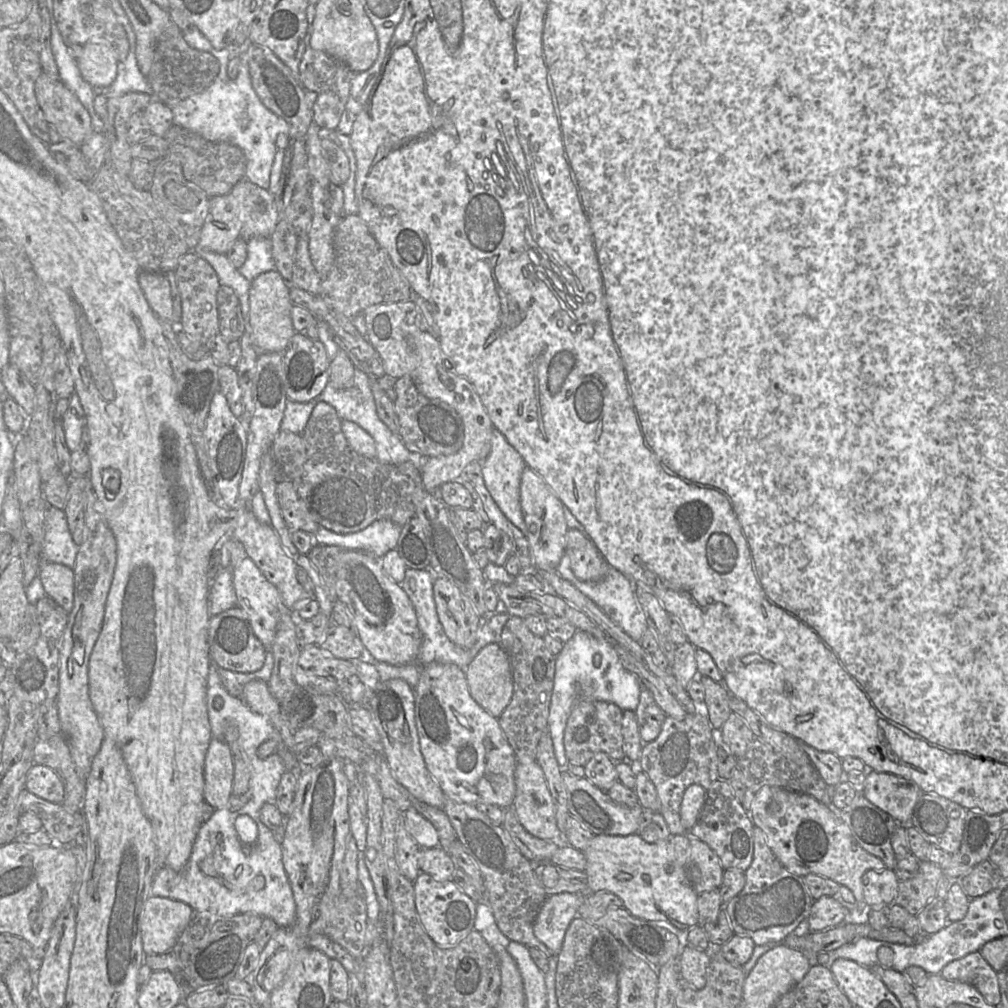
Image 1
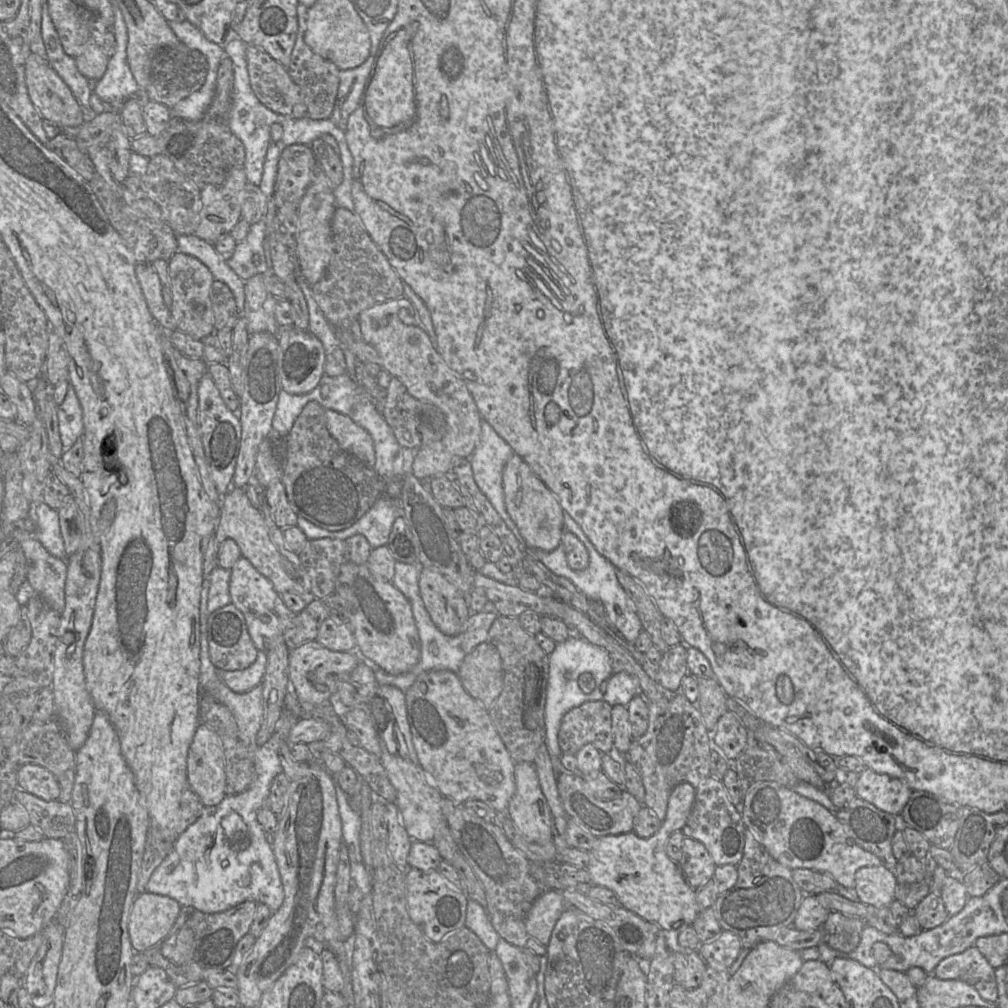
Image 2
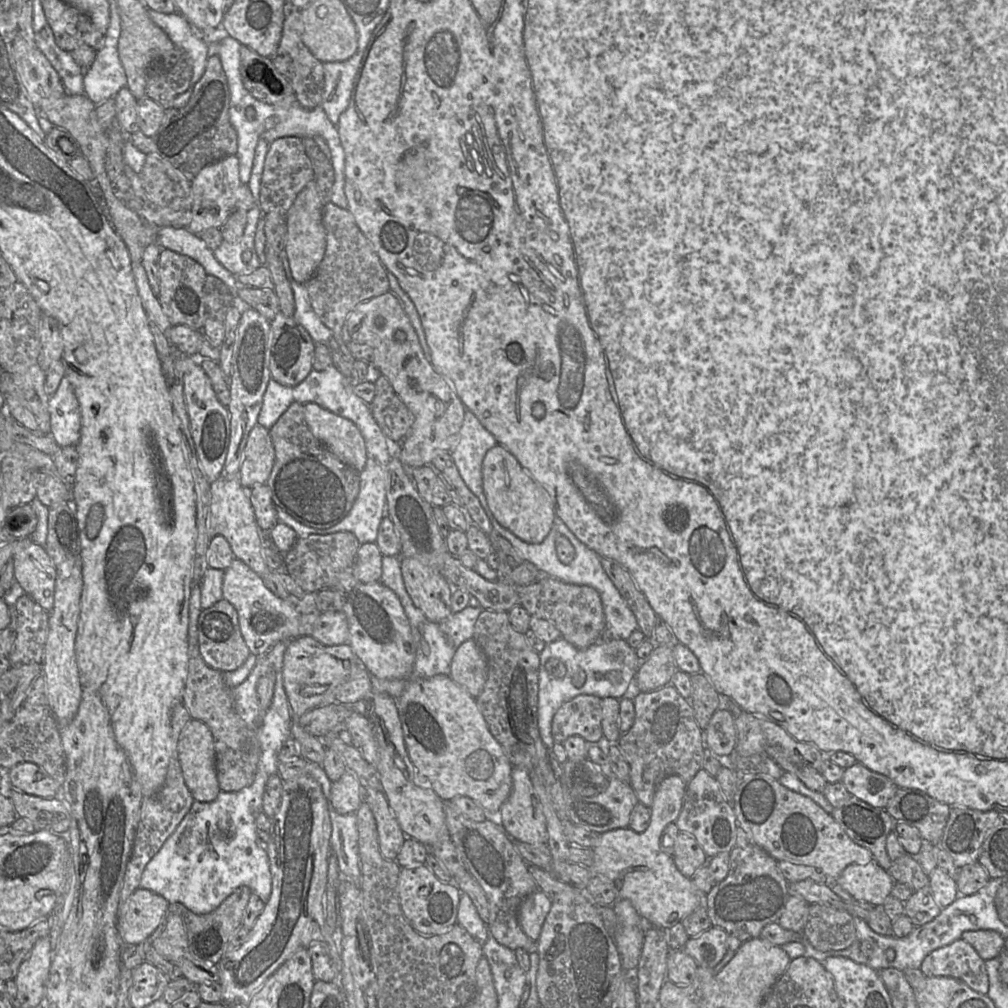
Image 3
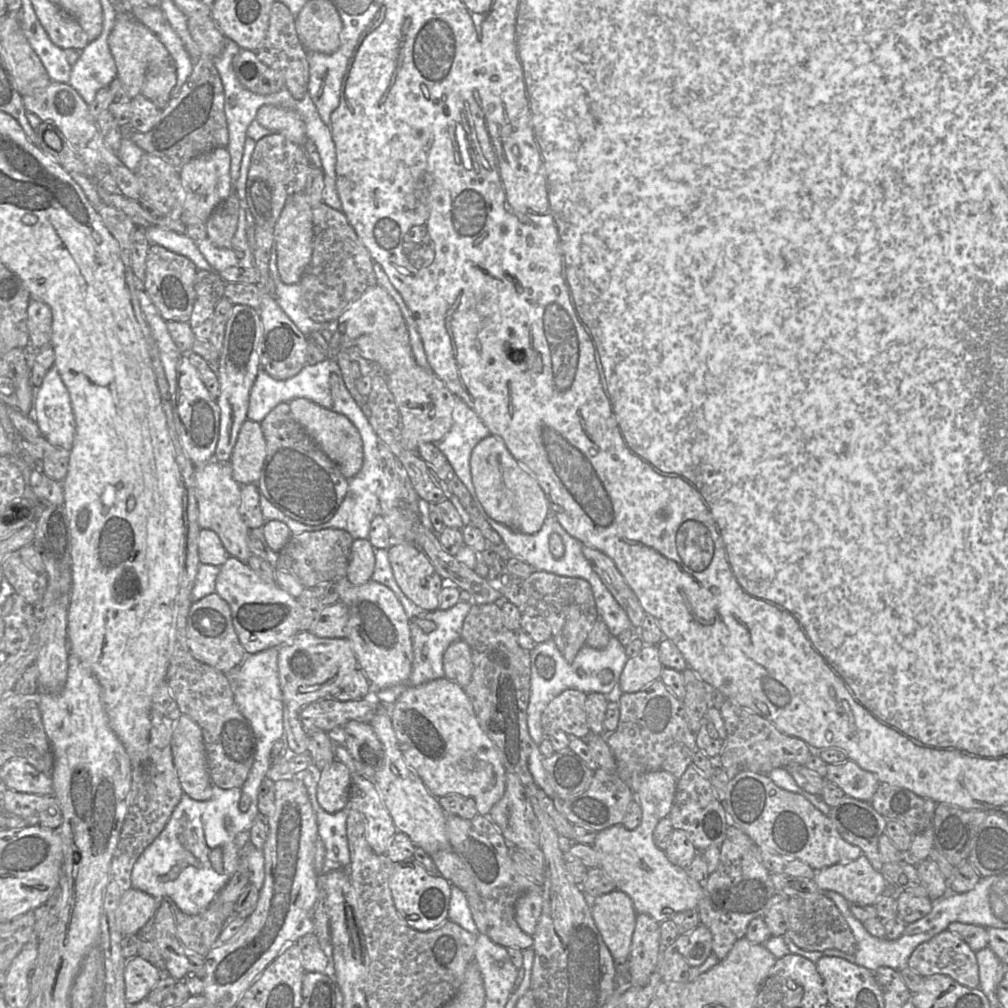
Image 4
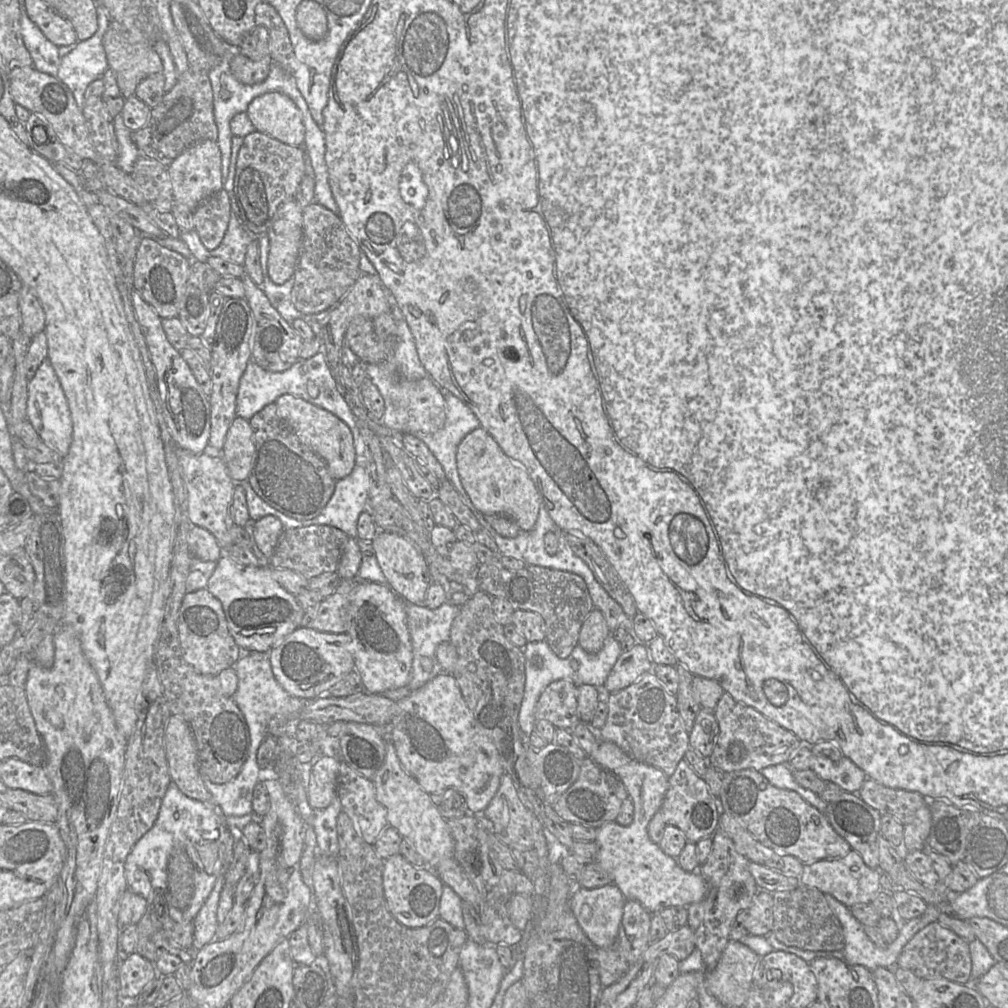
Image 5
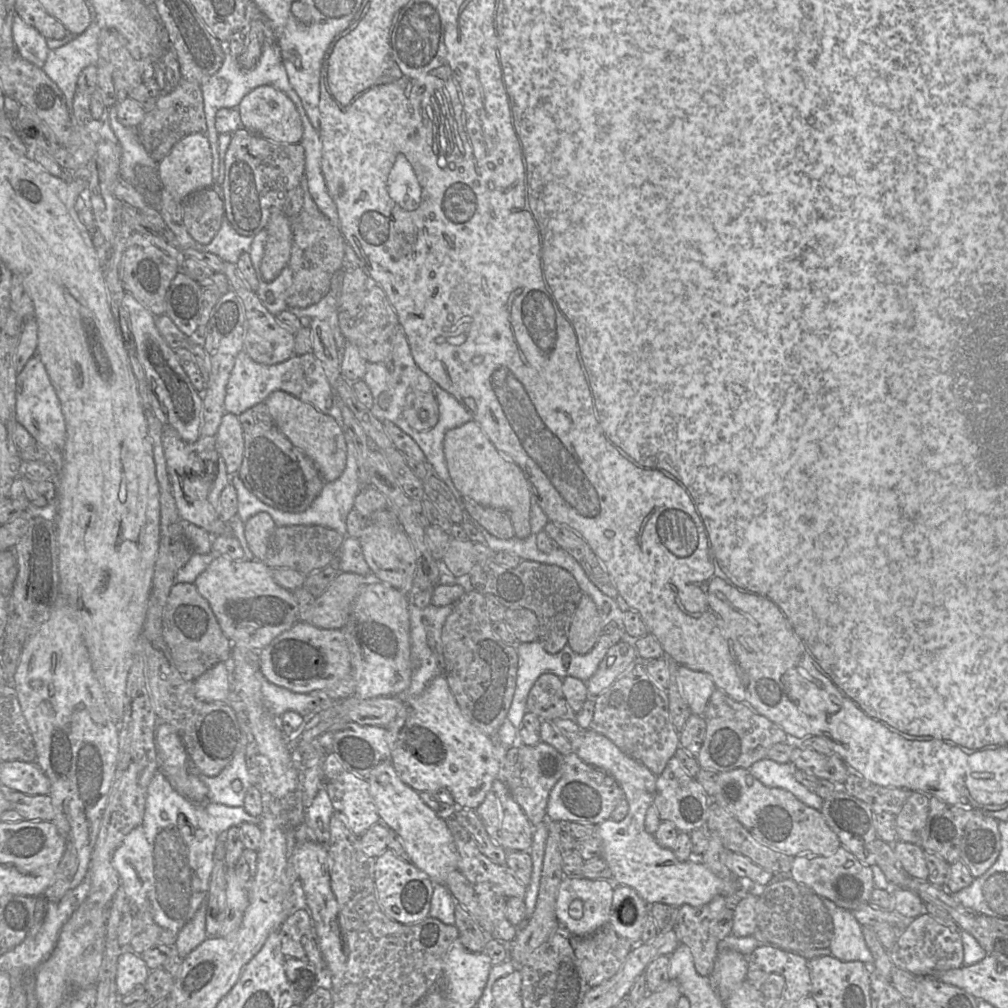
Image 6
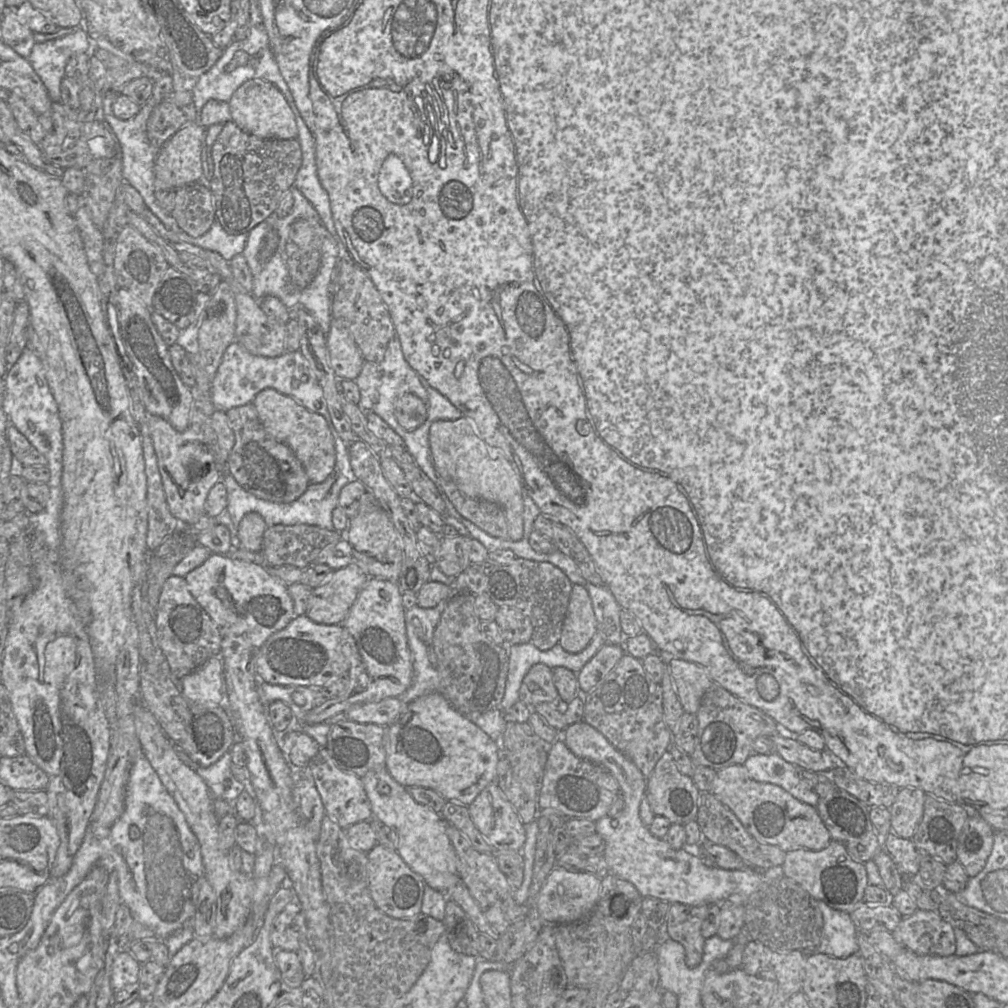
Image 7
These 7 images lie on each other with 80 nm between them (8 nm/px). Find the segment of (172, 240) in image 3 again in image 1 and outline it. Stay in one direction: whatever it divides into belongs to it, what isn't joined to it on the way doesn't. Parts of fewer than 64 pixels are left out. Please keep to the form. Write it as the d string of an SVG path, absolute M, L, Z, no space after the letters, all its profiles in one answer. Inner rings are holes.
M197 246L193 250L196 254L204 258L216 271L221 285L232 288L239 299L241 312L247 325L249 321L249 291L251 282L245 278L225 254L218 254Z

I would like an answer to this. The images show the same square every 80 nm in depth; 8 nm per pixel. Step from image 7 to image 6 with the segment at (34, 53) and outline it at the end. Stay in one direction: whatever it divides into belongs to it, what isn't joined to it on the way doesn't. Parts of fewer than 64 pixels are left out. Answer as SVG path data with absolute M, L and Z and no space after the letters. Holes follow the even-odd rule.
M87 1L91 24L85 32L56 49L49 51L42 70L63 92L72 115L72 103L81 71L99 62L98 37L100 28L95 20L93 5Z

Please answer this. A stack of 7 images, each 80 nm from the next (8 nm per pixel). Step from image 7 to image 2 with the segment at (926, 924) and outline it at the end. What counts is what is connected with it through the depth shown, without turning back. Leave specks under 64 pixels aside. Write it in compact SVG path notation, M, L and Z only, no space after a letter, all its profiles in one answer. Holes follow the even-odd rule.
M972 946L941 960L932 975L942 980L964 981L973 986L984 1000L996 1003L998 990L994 971L979 950Z

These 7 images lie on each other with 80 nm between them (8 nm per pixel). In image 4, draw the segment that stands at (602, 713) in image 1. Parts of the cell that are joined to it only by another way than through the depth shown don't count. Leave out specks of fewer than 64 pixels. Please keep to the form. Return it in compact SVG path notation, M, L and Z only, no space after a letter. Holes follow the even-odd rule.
M567 689L552 699L541 715L544 734L562 731L584 739L592 731L585 710L587 693Z

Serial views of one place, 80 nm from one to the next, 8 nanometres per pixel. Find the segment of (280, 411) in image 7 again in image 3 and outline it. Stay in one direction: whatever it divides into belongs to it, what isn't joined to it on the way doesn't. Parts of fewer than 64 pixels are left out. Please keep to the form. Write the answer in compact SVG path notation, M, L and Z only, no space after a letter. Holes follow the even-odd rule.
M316 403L304 404L306 423L337 458L361 472L367 462L365 440L358 427L347 418Z

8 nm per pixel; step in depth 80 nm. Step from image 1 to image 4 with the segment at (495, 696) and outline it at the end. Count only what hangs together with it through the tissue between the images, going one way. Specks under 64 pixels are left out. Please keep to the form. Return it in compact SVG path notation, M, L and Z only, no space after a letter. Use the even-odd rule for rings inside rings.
M462 639L449 645L443 655L445 677L466 687L471 681L473 664L469 645Z

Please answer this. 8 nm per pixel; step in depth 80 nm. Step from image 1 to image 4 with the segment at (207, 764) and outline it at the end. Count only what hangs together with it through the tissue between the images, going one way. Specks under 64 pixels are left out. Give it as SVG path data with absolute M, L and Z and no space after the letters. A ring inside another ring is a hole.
M181 715L173 729L171 746L174 765L184 793L197 801L211 799L213 783L199 725L188 716Z

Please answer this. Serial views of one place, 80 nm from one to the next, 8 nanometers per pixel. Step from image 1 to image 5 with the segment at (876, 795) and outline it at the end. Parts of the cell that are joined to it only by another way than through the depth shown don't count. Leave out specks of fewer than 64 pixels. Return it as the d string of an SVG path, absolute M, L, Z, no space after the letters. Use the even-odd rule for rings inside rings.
M813 755L810 768L824 782L833 782L843 791L851 793L858 793L867 779L866 774L846 756L839 759L830 759Z

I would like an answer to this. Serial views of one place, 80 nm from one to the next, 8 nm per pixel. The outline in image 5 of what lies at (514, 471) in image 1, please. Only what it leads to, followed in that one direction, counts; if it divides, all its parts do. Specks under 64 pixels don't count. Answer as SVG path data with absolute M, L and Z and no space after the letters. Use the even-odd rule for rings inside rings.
M441 388L446 403L446 418L441 429L434 433L412 432L423 441L444 469L447 480L458 492L462 502L472 511L481 513L471 502L460 481L456 464L457 448L462 439L481 427L475 413L458 397Z

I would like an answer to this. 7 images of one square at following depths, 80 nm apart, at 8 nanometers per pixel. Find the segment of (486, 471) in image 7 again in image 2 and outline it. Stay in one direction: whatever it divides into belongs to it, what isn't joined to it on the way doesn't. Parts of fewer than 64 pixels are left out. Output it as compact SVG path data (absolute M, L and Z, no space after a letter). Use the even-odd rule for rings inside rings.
M513 454L504 467L503 489L506 510L526 544L544 551L556 549L564 531L563 508L556 495L517 454Z

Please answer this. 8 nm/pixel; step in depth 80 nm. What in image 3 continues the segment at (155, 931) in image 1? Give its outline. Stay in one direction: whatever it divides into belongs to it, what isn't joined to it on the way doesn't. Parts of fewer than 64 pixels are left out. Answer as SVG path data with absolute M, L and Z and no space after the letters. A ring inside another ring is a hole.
M136 889L119 911L118 931L124 944L142 945L162 925L169 905L159 894Z

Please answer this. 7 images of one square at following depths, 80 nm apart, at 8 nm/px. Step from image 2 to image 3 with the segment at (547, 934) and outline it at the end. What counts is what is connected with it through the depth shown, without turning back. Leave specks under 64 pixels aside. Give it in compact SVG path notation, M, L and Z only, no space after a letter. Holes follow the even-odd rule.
M538 890L529 894L521 903L517 918L525 934L538 940L543 923L552 907L552 900L544 892Z

